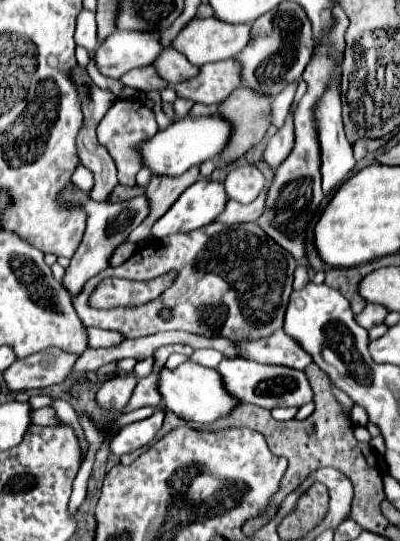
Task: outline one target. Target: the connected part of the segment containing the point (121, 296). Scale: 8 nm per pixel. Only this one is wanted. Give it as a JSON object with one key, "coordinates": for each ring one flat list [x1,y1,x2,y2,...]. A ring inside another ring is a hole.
{"coordinates":[[174,271,170,275,162,275,152,281,126,281,126,279,102,279,96,285,90,305,98,309,114,309,114,307,138,307,156,299,174,283]]}

